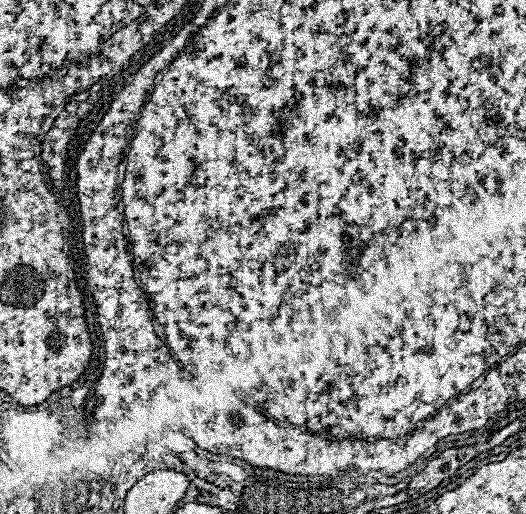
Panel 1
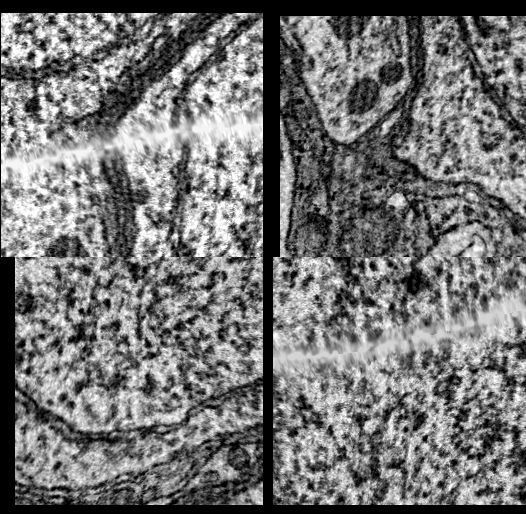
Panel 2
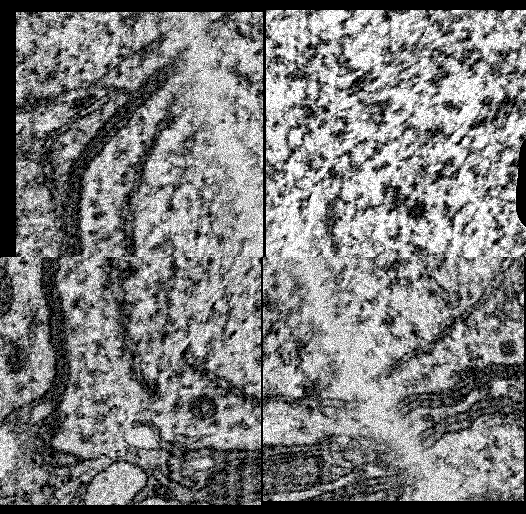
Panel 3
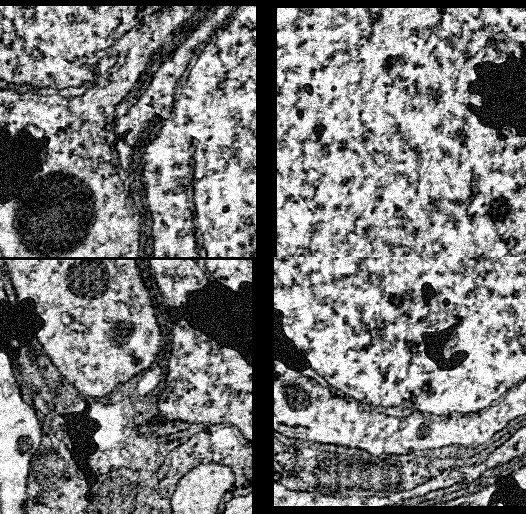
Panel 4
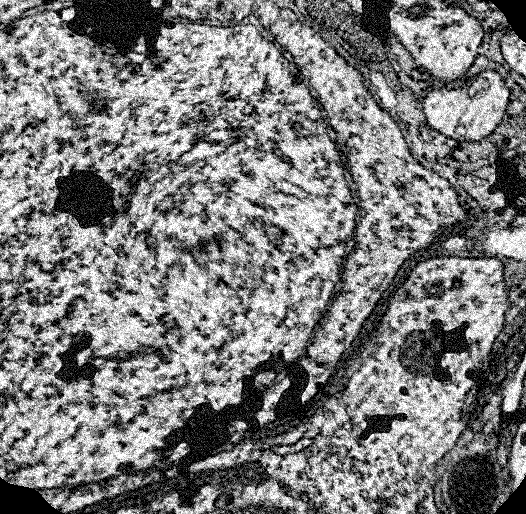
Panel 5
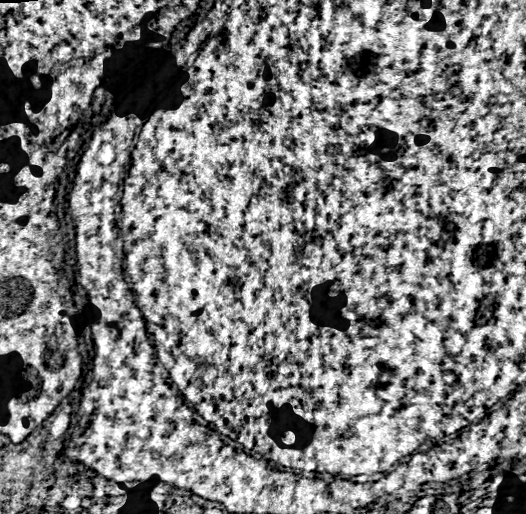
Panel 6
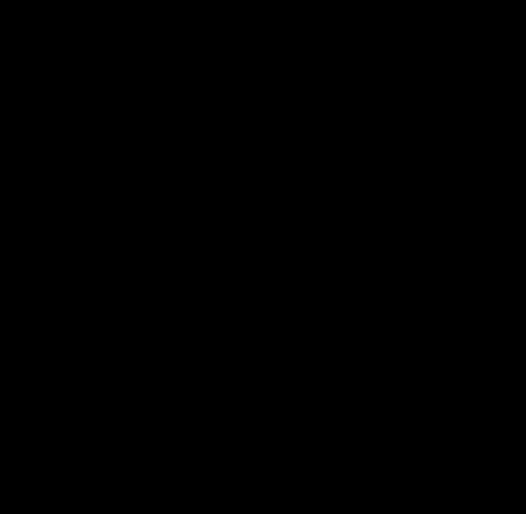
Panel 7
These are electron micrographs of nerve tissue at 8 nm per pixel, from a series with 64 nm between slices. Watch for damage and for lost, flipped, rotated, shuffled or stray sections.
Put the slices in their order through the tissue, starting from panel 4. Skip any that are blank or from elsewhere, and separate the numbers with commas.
4, 3, 1, 5, 6, 2

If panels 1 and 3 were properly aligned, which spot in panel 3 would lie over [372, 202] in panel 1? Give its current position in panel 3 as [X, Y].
[357, 176]

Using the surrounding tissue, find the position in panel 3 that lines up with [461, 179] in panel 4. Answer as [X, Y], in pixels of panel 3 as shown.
[386, 181]

